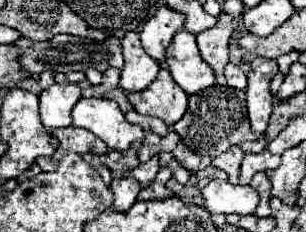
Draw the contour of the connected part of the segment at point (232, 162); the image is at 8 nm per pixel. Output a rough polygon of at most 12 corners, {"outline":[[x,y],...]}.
{"outline":[[240,147],[212,159],[212,165],[228,173],[230,183],[240,179],[244,151]]}

